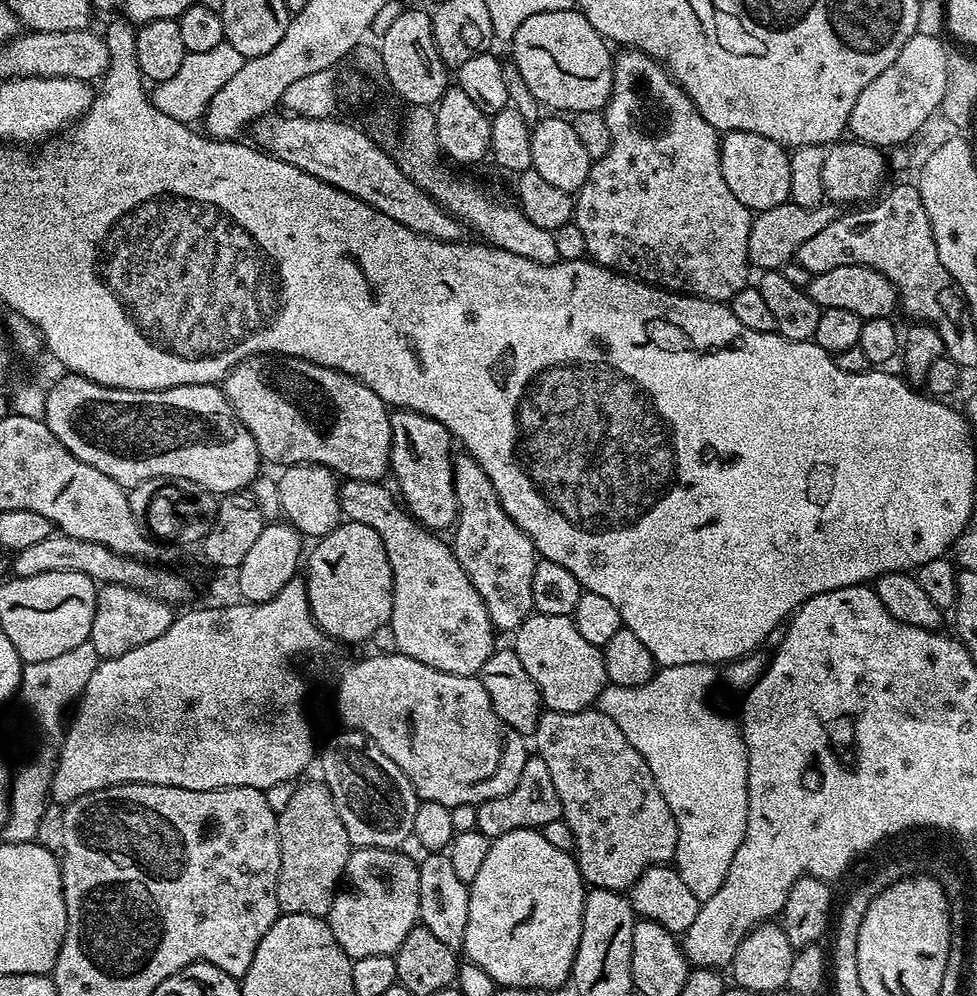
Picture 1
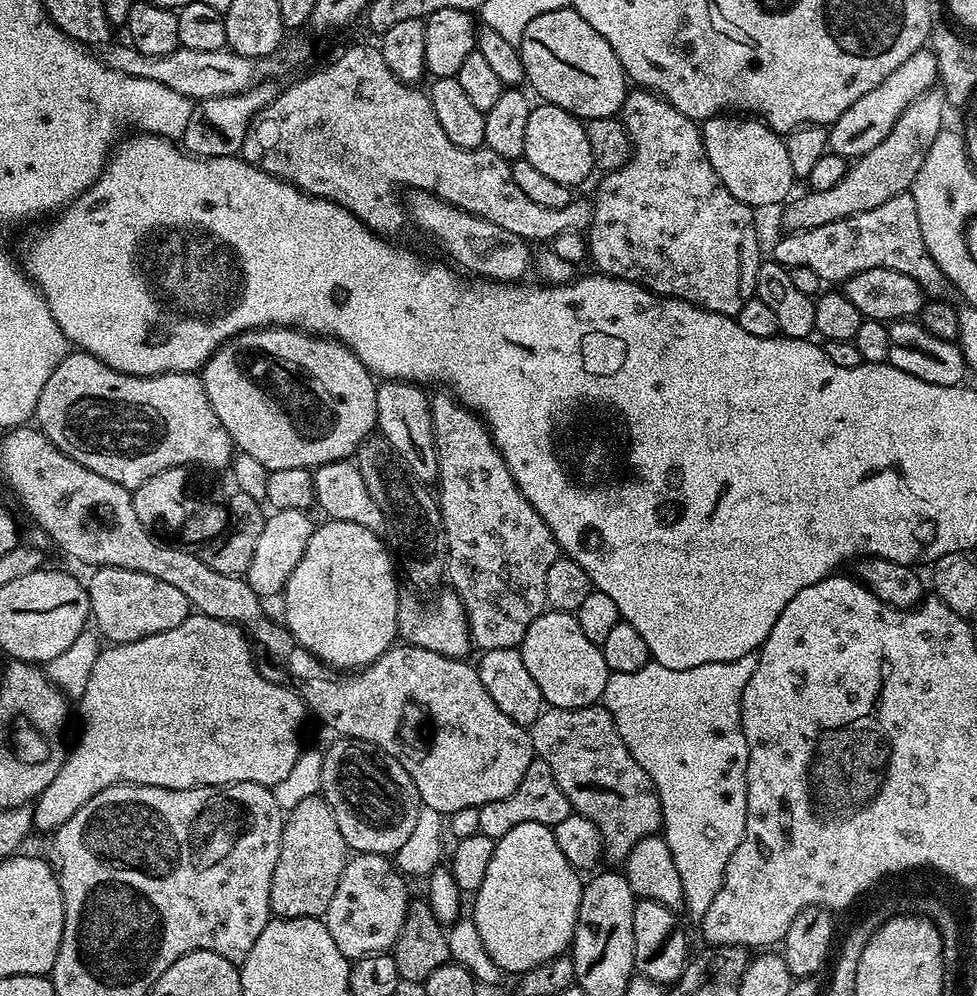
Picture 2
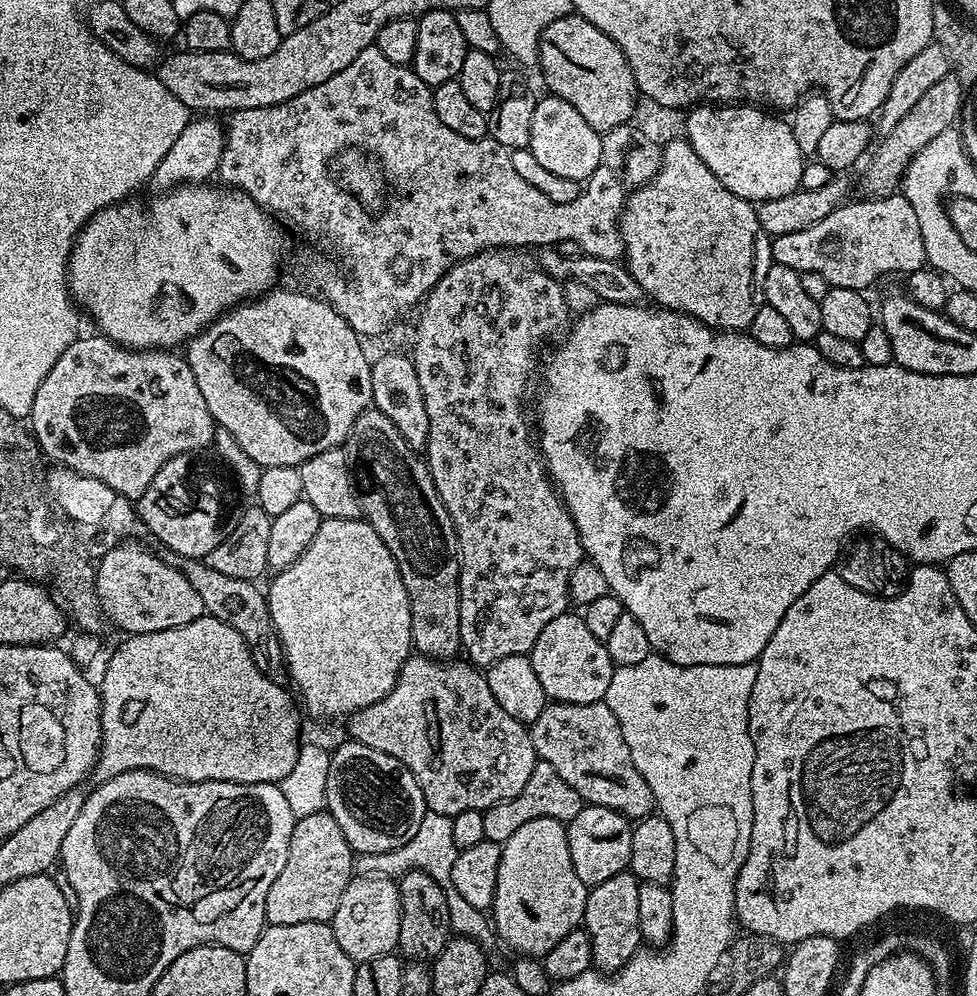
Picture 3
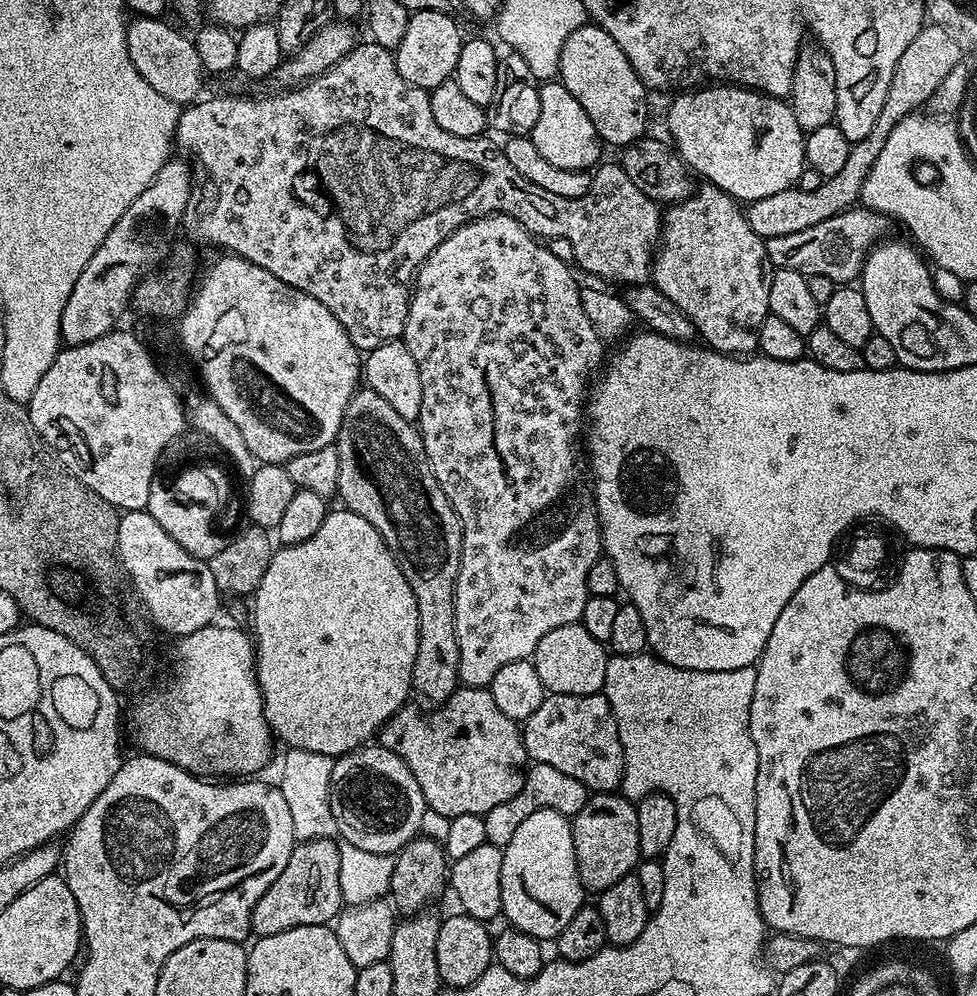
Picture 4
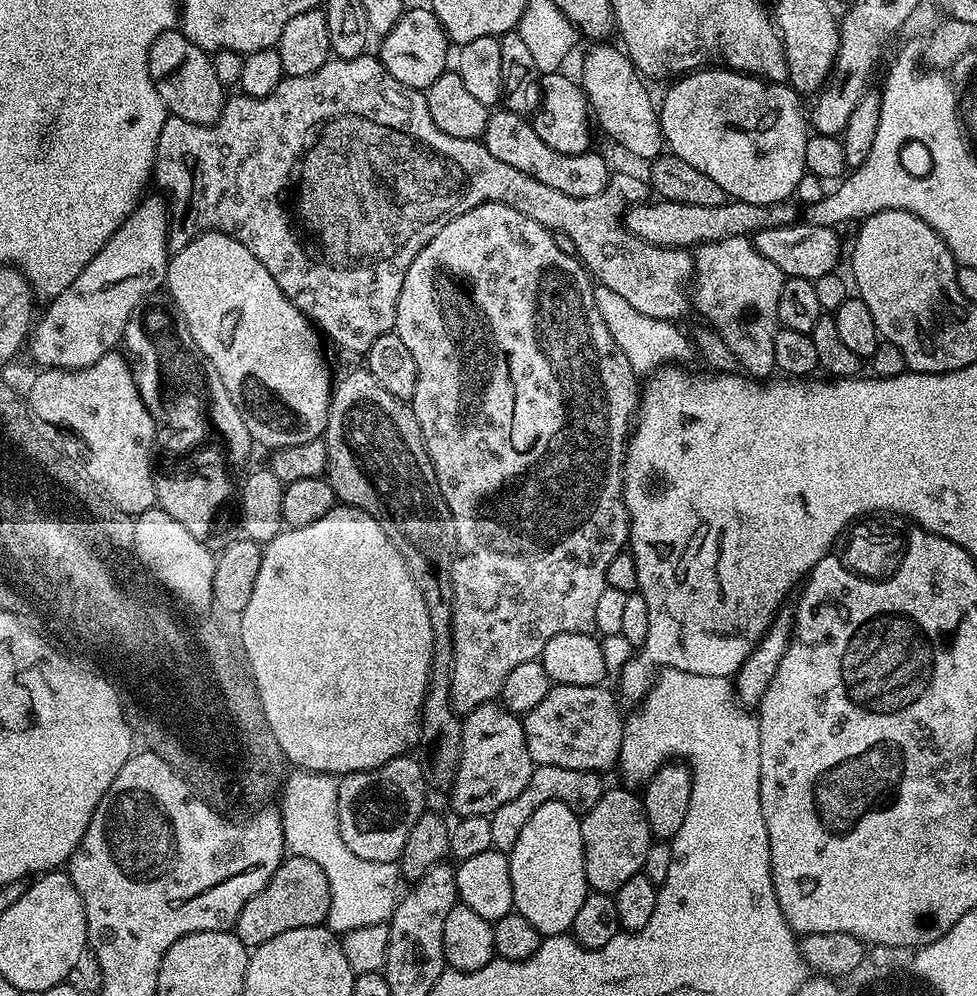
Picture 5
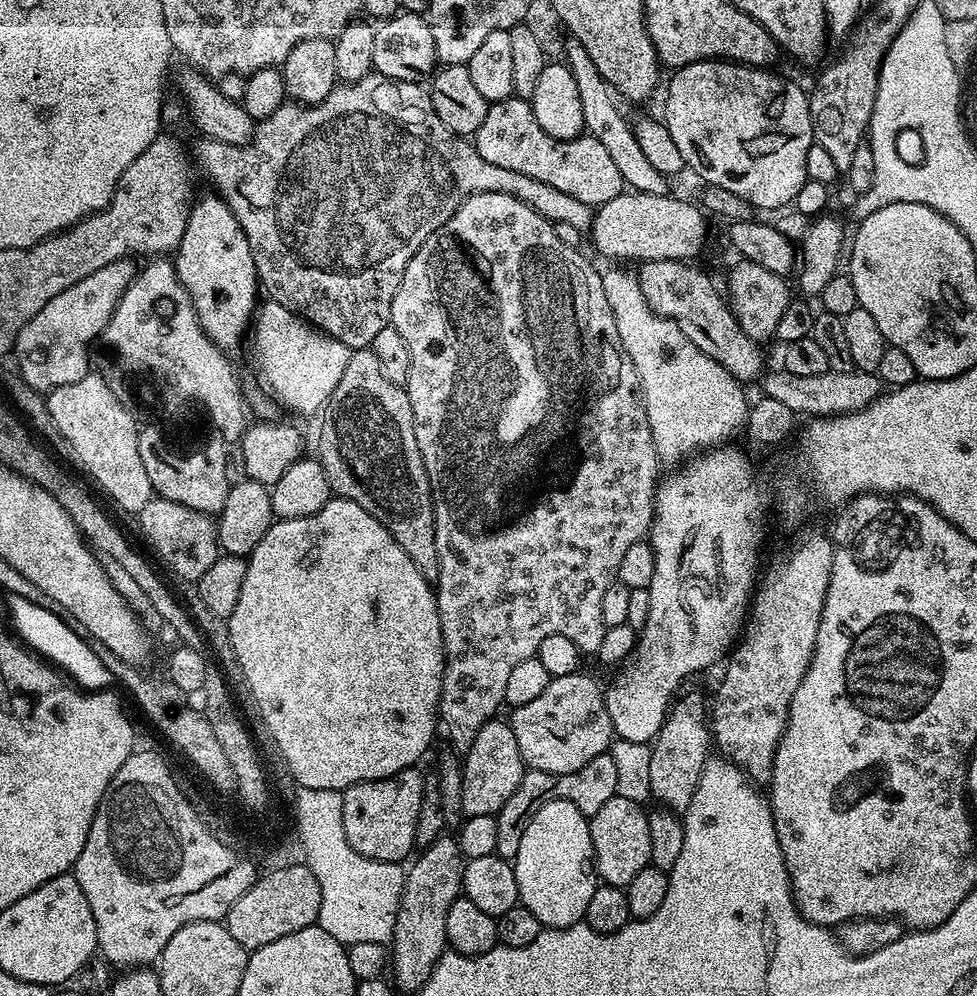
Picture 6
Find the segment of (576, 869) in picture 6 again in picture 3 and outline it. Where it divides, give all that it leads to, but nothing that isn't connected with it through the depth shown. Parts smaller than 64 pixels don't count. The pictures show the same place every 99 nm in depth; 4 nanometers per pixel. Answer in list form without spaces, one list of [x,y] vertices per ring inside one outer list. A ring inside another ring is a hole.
[[[534,818],[526,826],[518,826],[514,834],[502,845],[498,862],[498,882],[490,915],[496,923],[496,932],[513,948],[513,953],[542,958],[573,928],[581,927],[586,910],[587,886],[574,874],[574,862],[570,862],[568,830],[561,821],[554,818]]]

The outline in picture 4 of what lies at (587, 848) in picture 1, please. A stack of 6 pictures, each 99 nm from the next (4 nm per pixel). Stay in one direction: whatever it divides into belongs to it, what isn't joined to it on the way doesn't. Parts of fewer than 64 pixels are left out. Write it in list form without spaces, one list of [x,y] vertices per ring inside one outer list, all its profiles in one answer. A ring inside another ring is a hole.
[[[595,692],[589,696],[579,696],[578,694],[545,695],[542,706],[538,706],[538,710],[534,710],[534,714],[530,714],[530,718],[523,721],[522,735],[524,737],[524,749],[528,752],[529,761],[537,764],[545,764],[546,766],[554,766],[554,770],[562,770],[562,774],[570,774],[570,778],[578,778],[578,782],[585,784],[588,787],[589,793],[592,794],[597,792],[615,792],[619,789],[622,778],[624,777],[624,747],[618,734],[616,715],[610,710],[610,702],[603,694]]]

